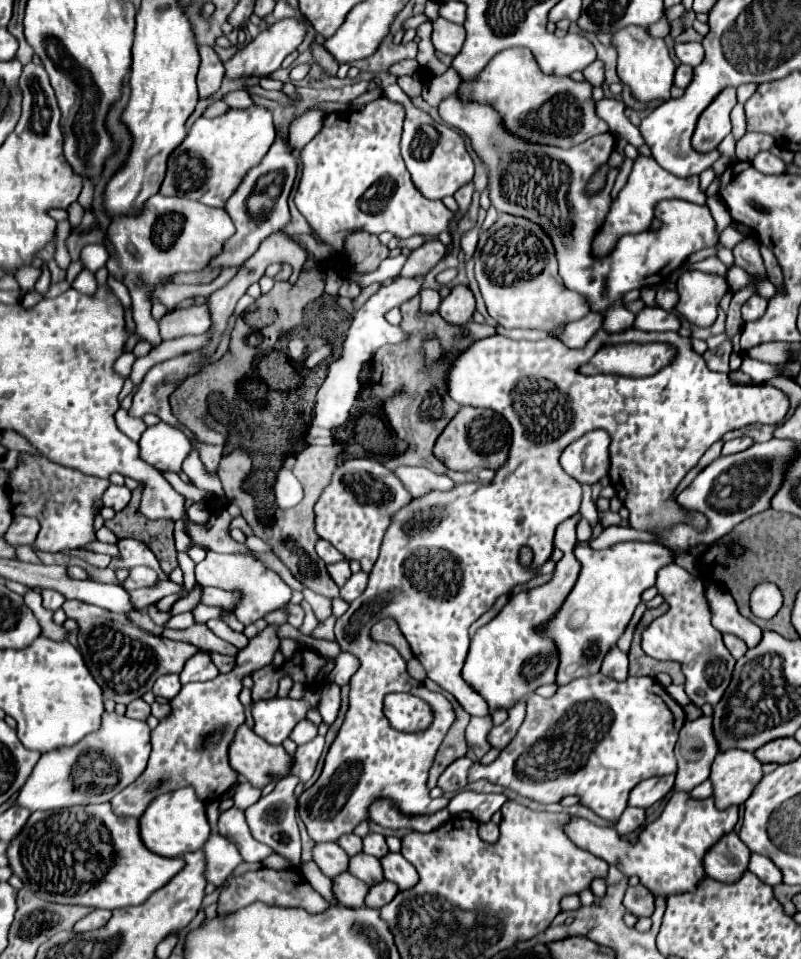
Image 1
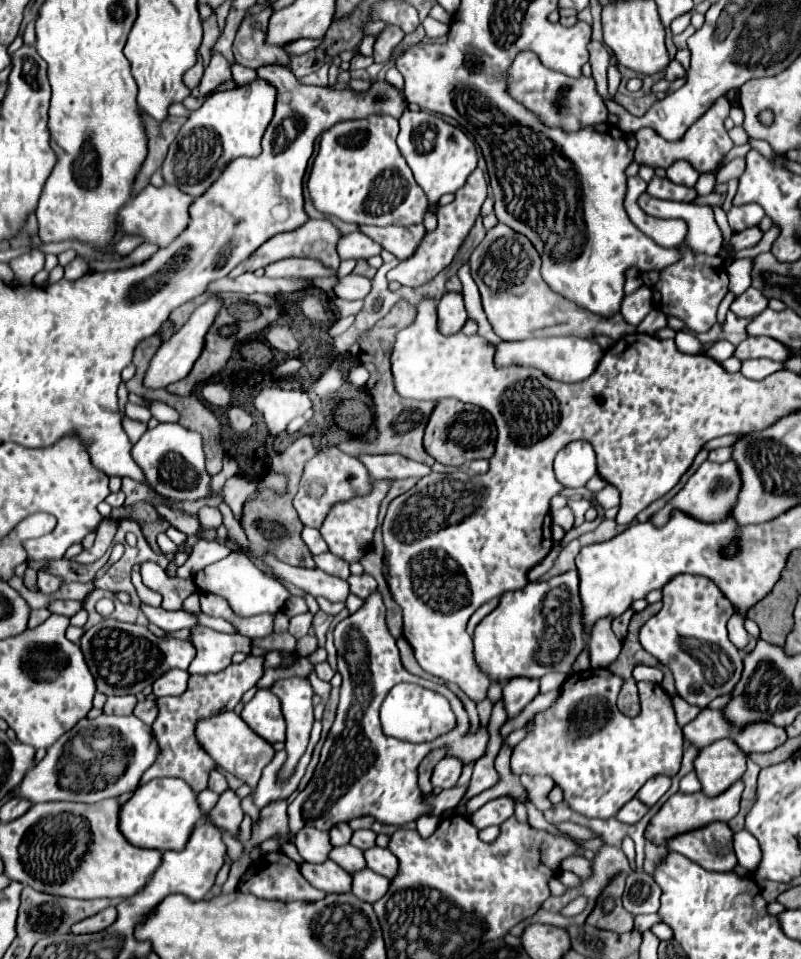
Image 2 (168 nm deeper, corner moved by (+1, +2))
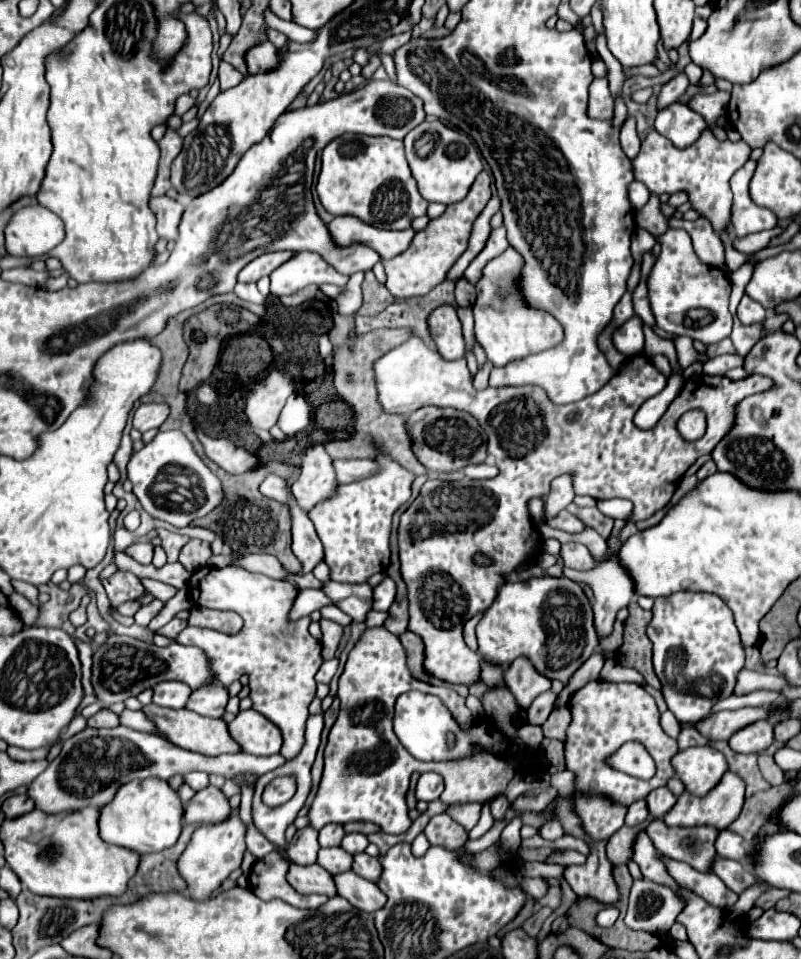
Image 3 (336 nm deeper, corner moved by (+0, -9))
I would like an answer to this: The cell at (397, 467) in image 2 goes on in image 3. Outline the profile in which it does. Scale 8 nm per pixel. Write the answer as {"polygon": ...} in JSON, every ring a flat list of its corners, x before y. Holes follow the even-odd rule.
{"polygon":[[338,459,334,461,334,471,338,477,338,485,342,483,352,483,370,477,376,473,376,465,372,459]]}

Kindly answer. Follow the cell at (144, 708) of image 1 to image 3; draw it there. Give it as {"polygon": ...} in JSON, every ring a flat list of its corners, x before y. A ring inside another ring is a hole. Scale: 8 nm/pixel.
{"polygon":[[100,709,94,717,90,717,86,721,88,727,94,727,94,729,102,729,102,727,116,727,118,725,118,715,108,711,108,709]]}

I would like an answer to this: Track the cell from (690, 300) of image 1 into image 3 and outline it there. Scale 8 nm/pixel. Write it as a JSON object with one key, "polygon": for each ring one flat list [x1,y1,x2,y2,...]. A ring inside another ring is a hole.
{"polygon":[[668,229,656,241,662,245,662,253,648,277,648,299,656,325,674,337,686,335,704,345,726,339,732,331,732,315,728,311,730,281,726,273,702,263,692,249,690,235,682,229],[692,311,698,311,696,319,690,317]]}

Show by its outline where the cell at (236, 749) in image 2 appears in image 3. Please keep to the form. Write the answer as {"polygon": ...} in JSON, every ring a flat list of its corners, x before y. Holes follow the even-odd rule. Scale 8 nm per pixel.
{"polygon":[[154,703,142,707,144,715,154,723,156,731,166,735,168,741,172,741,174,745,182,747,182,749,188,749,188,751,194,751,194,753,200,753,200,755,210,755,210,757,216,757,220,753,238,753,238,745,234,743,234,739,230,737,228,733,228,727,222,719,210,719,210,717,202,717,198,713,192,713,188,709,166,709,166,707,158,707]]}

